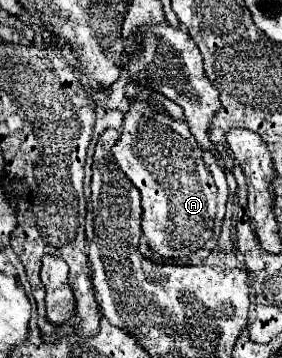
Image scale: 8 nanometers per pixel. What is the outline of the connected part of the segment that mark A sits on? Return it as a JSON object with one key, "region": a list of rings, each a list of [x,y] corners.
{"region":[[[128,99],[128,111],[124,113],[122,133],[112,147],[114,159],[122,173],[134,183],[134,187],[142,195],[142,233],[148,241],[148,247],[152,253],[157,253],[166,261],[174,261],[174,265],[192,263],[188,259],[190,255],[198,255],[202,245],[214,237],[214,217],[216,217],[216,185],[212,179],[212,173],[202,159],[202,149],[194,135],[190,133],[190,127],[184,121],[174,119],[168,115],[166,109],[150,103],[142,103],[140,99]]]}

